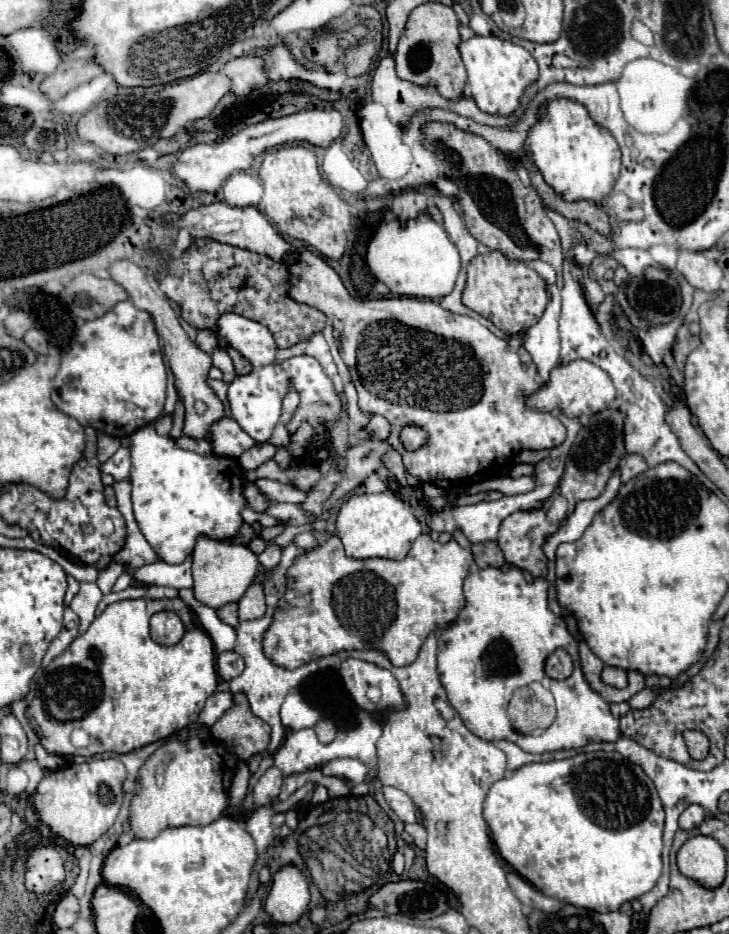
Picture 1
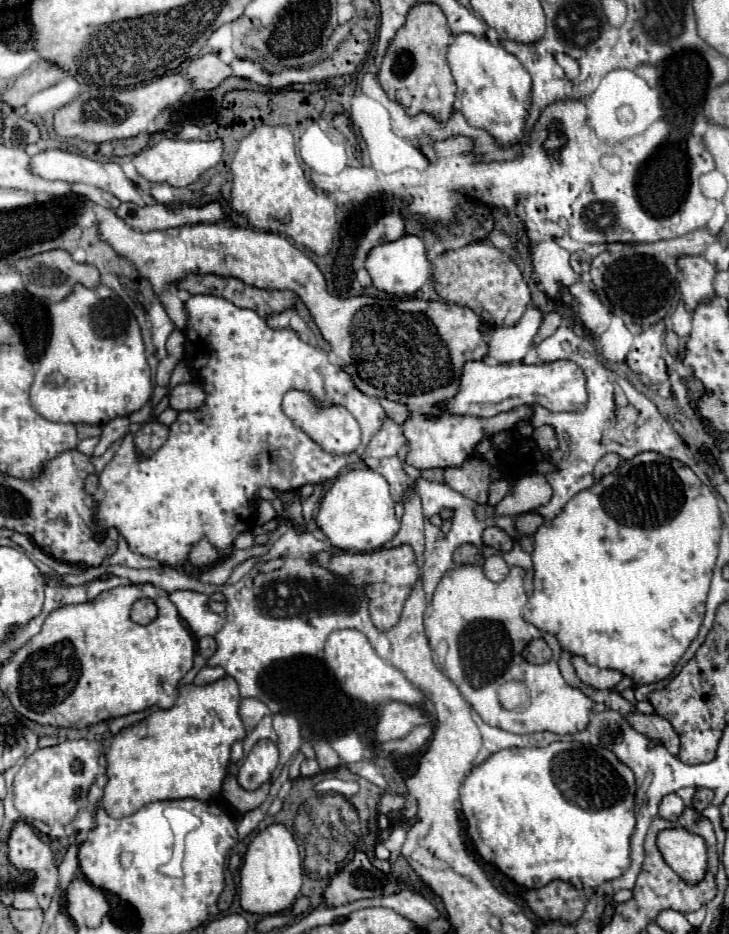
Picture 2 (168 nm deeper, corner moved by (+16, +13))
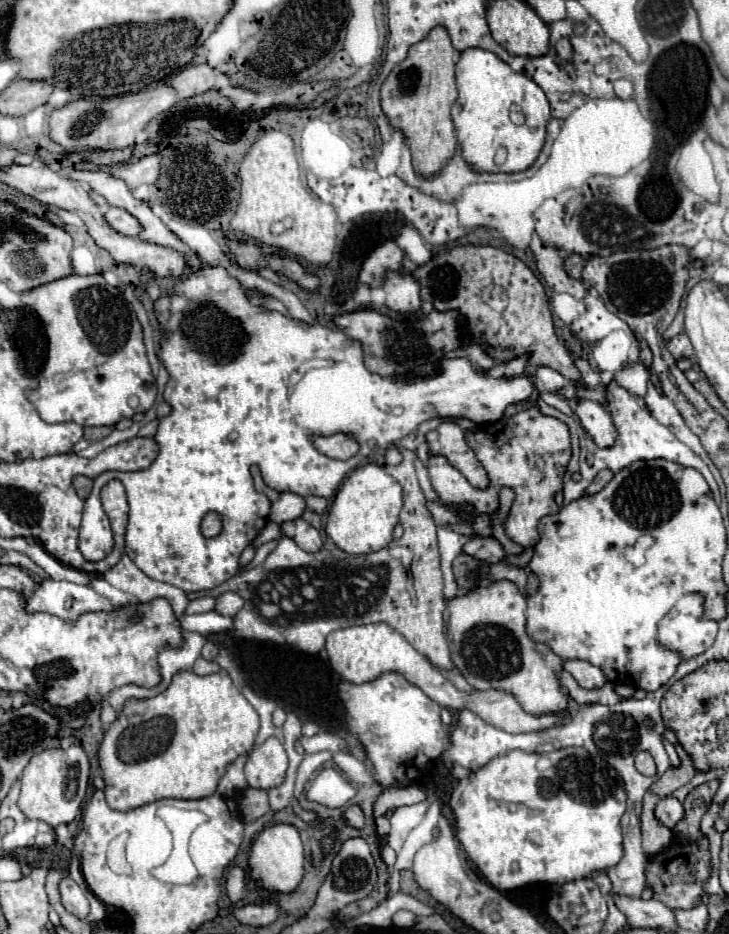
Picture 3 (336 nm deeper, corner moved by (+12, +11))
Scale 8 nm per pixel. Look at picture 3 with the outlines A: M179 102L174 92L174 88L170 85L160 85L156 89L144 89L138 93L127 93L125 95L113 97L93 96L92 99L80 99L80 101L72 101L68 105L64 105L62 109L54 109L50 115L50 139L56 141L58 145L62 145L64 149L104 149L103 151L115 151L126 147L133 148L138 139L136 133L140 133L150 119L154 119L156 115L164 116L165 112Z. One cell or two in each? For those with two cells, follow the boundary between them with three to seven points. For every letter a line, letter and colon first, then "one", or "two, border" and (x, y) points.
A: one

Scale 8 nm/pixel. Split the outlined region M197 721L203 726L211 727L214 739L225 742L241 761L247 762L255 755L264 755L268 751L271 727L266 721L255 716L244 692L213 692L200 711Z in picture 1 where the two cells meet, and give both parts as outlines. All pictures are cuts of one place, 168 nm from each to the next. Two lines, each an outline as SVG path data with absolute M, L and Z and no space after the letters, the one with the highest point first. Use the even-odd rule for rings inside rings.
M213 692L208 697L204 708L200 711L197 721L206 727L212 727L216 720L219 720L225 710L233 705L233 693L229 692Z
M244 692L233 693L232 707L214 722L211 733L244 762L255 755L266 754L271 739L271 727L255 716Z

